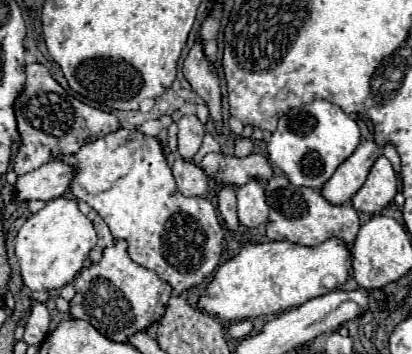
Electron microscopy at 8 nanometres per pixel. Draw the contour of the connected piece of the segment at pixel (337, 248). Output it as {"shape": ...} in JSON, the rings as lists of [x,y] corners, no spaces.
{"shape":[[[330,237],[316,247],[304,247],[290,241],[268,241],[246,245],[234,259],[218,267],[206,295],[200,297],[200,309],[216,315],[224,323],[248,317],[272,315],[320,297],[344,285],[352,269],[350,245],[338,237]]]}

